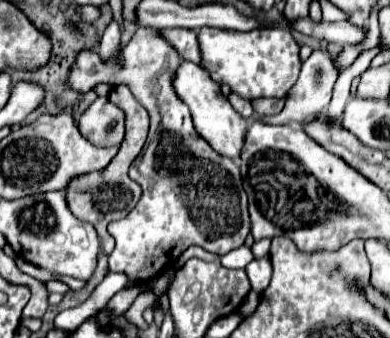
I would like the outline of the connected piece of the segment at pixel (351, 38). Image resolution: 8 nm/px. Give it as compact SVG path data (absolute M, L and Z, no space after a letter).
M311 18L299 20L291 24L293 30L321 42L321 40L333 40L333 46L343 46L343 44L357 44L361 42L361 38L365 38L365 32L357 32L353 28L353 24L345 24L345 22L311 22Z

